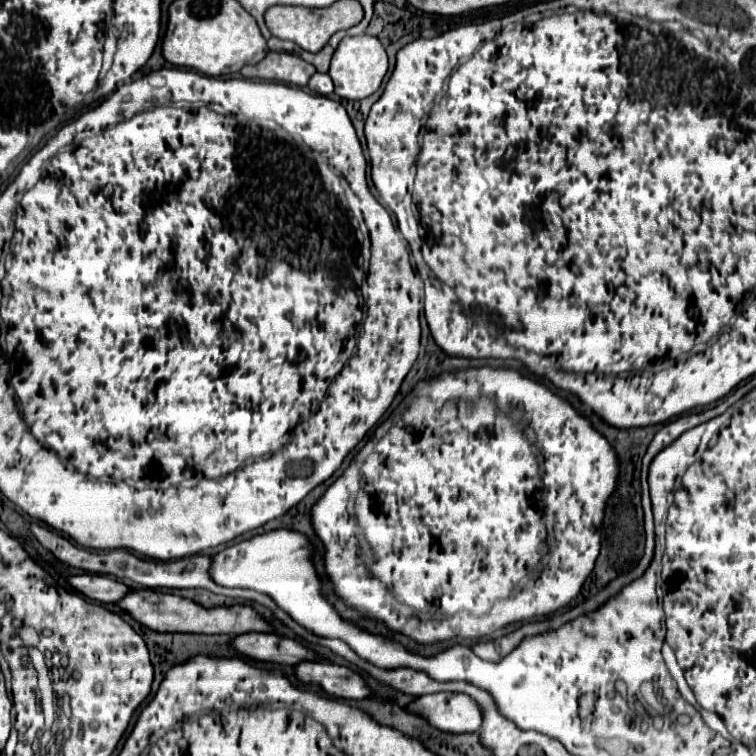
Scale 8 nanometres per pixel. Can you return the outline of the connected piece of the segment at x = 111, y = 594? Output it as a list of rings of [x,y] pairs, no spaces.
[[[72,575],[68,577],[70,587],[80,591],[82,595],[90,597],[98,603],[116,603],[120,597],[126,595],[128,587],[116,579],[110,579],[106,575]]]

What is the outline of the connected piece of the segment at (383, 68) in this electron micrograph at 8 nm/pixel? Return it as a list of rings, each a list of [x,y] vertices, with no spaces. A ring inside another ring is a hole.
[[[370,35],[344,37],[334,51],[328,75],[334,81],[334,93],[342,99],[364,99],[372,95],[380,85],[388,71],[388,57],[382,43]]]

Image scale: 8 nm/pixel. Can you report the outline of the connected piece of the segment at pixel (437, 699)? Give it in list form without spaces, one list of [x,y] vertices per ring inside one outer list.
[[[460,693],[424,695],[406,705],[406,711],[424,717],[428,725],[434,725],[444,733],[460,735],[478,731],[480,727],[480,707]]]

